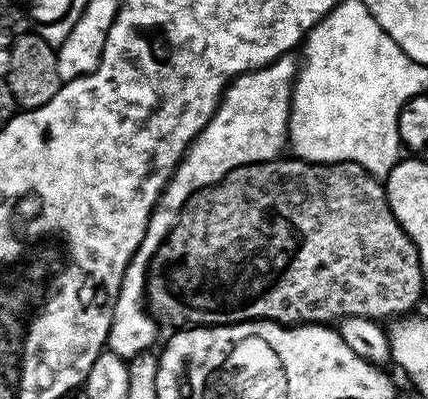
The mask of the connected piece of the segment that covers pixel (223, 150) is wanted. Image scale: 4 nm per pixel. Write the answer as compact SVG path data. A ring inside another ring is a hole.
M288 54L277 58L272 64L266 64L264 68L242 72L227 85L213 118L209 118L201 134L197 134L195 141L187 148L183 161L175 168L171 181L151 212L145 238L141 238L141 246L133 254L123 275L121 290L113 306L113 322L109 326L106 351L129 361L137 354L150 352L156 347L157 321L147 309L147 270L151 267L151 260L165 242L169 230L173 230L185 202L194 192L216 184L225 178L225 174L246 164L280 159L282 152L279 151L288 143L291 85L295 82L296 71L296 57Z

